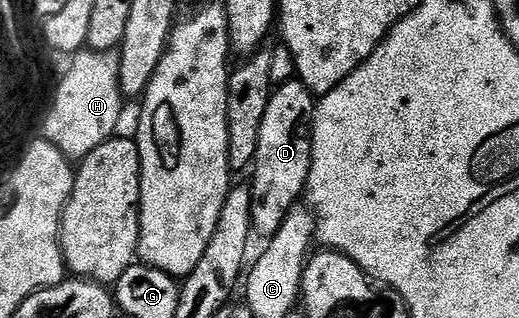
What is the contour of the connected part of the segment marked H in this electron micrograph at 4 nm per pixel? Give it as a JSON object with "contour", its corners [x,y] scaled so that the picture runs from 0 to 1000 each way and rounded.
{"contour":[[[158,157],[133,192],[133,201],[135,217],[129,220],[127,242],[114,258],[104,330],[89,365],[85,428],[137,506],[154,509],[164,491],[177,484],[185,459],[193,459],[225,418],[220,412],[235,377],[239,311],[235,179],[220,157]]]}

